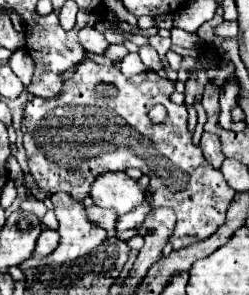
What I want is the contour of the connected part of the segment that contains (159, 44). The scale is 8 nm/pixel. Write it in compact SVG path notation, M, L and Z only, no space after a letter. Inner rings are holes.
M154 35L154 37L148 37L148 41L150 41L150 45L158 51L158 55L160 55L160 59L164 59L166 57L166 51L170 49L170 39L164 39L164 37L160 37L160 35Z

